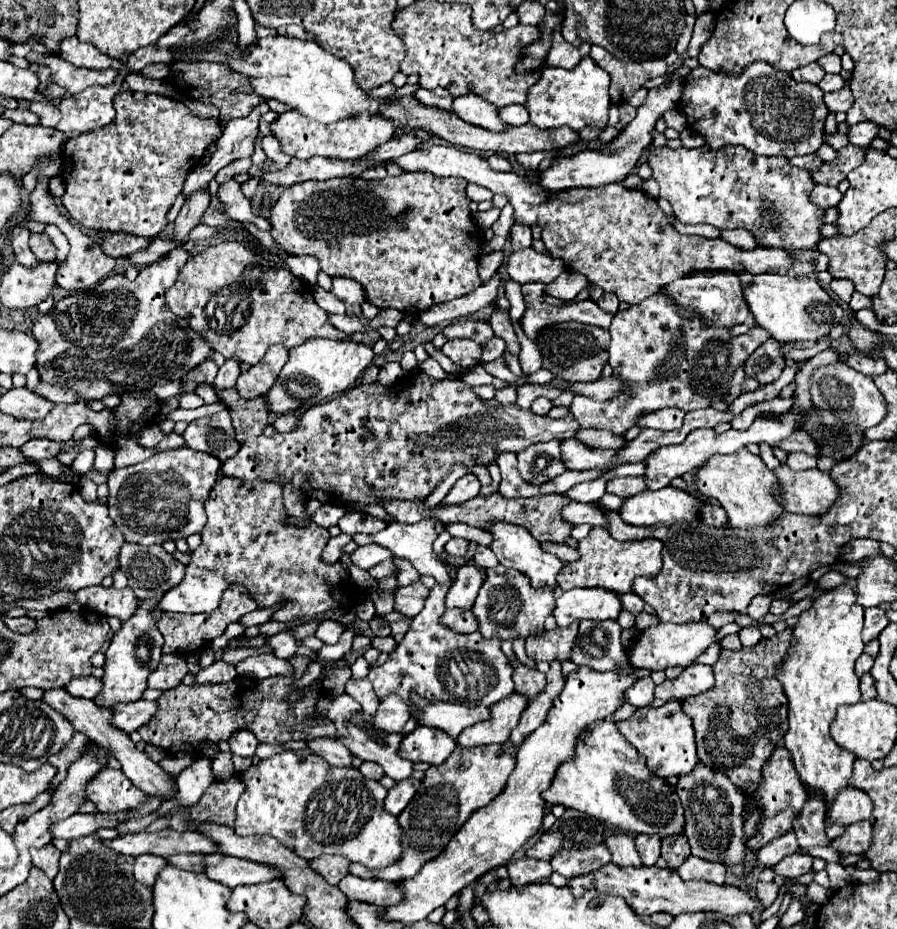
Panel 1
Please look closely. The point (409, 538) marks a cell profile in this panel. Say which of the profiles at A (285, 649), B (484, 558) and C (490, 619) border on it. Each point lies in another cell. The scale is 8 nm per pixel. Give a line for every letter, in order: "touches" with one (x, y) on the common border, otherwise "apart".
A: apart
B: apart
C: apart

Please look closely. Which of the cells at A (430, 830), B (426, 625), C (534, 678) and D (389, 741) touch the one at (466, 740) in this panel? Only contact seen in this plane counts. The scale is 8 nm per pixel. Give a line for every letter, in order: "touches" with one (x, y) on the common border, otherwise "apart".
A: touches (477, 746)
B: touches (502, 698)
C: touches (522, 695)
D: apart

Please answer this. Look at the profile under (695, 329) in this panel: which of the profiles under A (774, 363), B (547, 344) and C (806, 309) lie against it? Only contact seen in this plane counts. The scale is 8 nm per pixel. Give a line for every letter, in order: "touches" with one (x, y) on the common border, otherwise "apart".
A: touches (756, 348)
B: touches (609, 345)
C: touches (763, 328)

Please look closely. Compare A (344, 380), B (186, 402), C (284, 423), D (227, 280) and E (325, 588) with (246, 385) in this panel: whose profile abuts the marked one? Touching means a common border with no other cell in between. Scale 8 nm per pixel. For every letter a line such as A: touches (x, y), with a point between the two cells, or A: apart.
A: touches (278, 374)
B: apart
C: apart
D: touches (268, 349)
E: apart

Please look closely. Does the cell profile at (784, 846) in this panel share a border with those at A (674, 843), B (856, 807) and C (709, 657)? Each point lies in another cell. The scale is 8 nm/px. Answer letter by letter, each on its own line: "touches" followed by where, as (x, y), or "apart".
A: apart
B: apart
C: apart

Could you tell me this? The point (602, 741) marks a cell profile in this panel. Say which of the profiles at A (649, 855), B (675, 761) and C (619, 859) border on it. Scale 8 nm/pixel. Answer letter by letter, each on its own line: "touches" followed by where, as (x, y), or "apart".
A: touches (649, 834)
B: touches (638, 752)
C: touches (627, 832)

